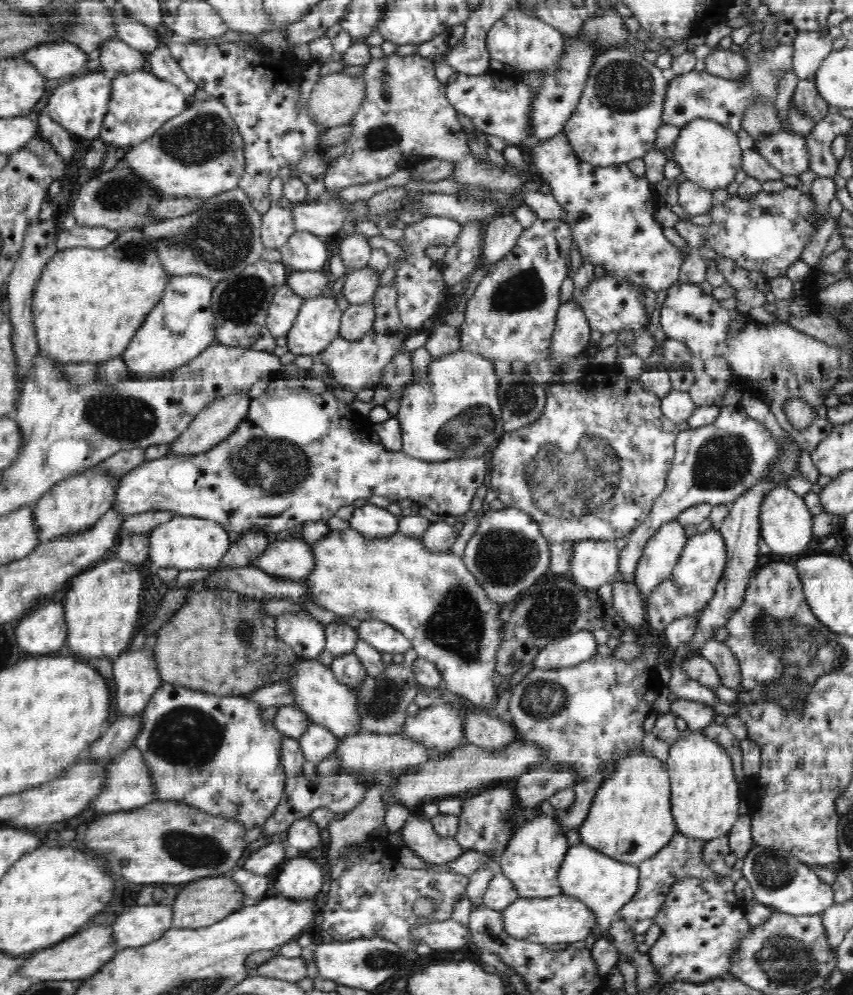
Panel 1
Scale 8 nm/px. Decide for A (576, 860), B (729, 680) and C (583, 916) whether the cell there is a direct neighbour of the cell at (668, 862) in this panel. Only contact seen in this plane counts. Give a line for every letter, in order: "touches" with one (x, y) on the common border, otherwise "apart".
A: touches (633, 894)
B: apart
C: apart

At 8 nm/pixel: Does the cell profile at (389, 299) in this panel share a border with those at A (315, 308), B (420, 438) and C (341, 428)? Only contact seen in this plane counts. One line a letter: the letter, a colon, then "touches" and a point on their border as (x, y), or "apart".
A: apart
B: apart
C: apart

